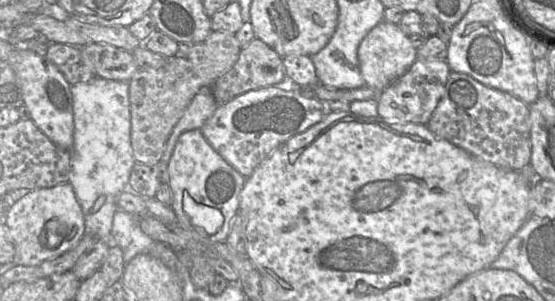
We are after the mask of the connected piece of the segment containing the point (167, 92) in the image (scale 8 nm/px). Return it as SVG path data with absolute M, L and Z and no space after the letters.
M211 31L203 42L205 50L200 63L193 63L186 57L168 58L167 63L158 69L138 70L129 83L129 100L131 111L131 145L137 163L152 165L161 159L167 140L185 109L194 96L204 86L211 86L221 75L228 72L238 60L242 47L235 33Z

